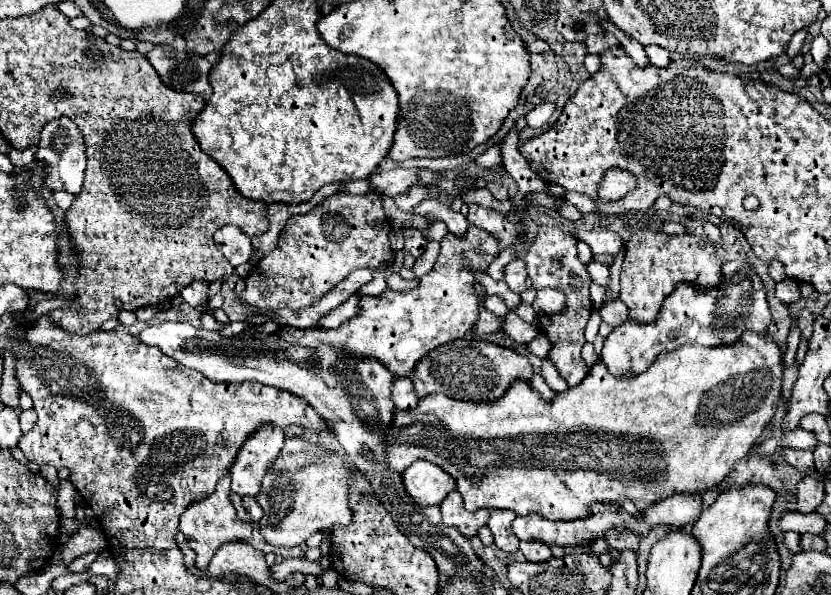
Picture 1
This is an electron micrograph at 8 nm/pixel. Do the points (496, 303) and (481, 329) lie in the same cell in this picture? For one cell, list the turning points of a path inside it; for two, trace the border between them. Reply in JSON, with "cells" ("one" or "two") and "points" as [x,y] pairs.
{"cells":"two","points":[[484,305],[488,307],[489,311],[493,315],[496,315],[500,319],[504,319]]}

